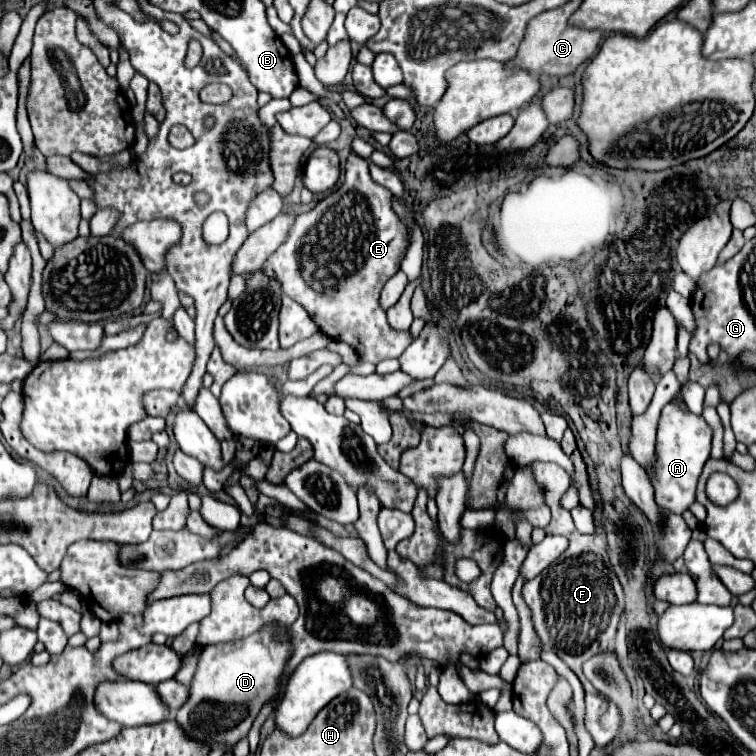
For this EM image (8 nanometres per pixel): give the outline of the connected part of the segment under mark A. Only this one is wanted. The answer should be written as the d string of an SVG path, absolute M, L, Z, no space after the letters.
M676 400L668 402L662 408L656 440L656 468L652 478L658 506L668 508L676 514L682 514L690 508L690 504L696 500L698 476L710 456L710 442L712 428L706 424L704 416L692 414L690 410L682 410Z

